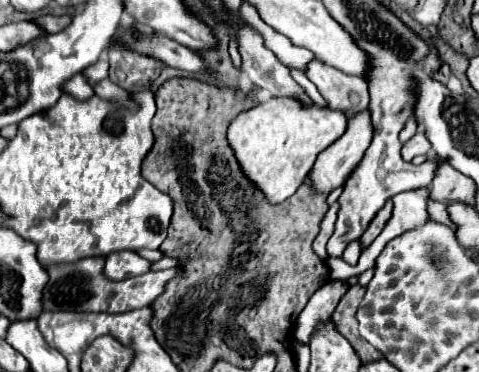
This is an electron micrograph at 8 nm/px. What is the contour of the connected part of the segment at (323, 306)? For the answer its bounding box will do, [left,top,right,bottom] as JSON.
[295,279,349,343]

